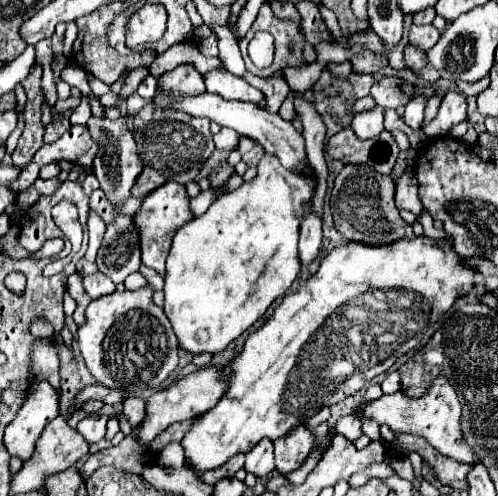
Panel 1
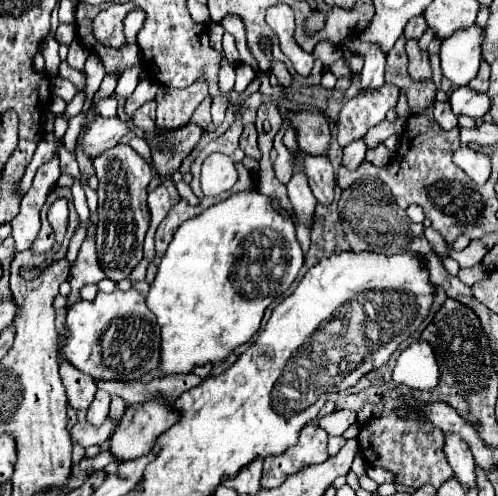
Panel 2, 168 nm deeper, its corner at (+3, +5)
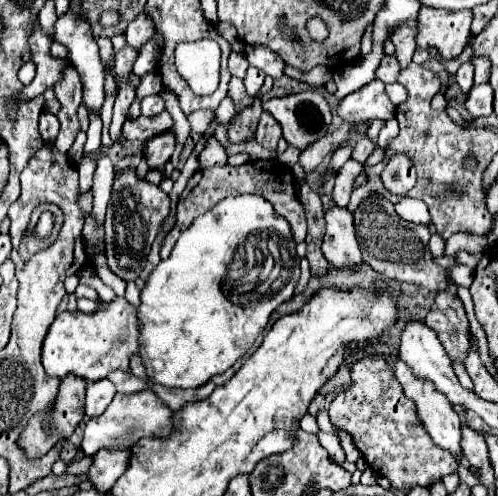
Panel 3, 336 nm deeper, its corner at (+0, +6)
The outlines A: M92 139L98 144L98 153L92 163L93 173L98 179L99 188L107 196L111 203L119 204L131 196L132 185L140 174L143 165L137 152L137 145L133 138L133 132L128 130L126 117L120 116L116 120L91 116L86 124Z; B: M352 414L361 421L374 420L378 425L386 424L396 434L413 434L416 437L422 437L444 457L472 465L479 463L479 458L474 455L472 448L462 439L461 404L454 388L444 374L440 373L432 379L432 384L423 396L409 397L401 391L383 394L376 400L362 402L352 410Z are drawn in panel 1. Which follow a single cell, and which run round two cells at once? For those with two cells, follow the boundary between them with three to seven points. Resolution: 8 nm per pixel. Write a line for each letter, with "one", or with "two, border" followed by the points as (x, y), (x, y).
A: one
B: one

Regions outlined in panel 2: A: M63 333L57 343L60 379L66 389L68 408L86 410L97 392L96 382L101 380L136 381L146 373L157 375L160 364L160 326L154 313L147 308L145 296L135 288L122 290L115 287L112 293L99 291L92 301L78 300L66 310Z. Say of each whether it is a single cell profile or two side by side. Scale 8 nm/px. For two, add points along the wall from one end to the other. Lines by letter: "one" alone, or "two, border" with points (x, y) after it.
A: two, border (58, 362), (62, 359), (67, 360), (74, 367), (88, 374), (95, 382)

